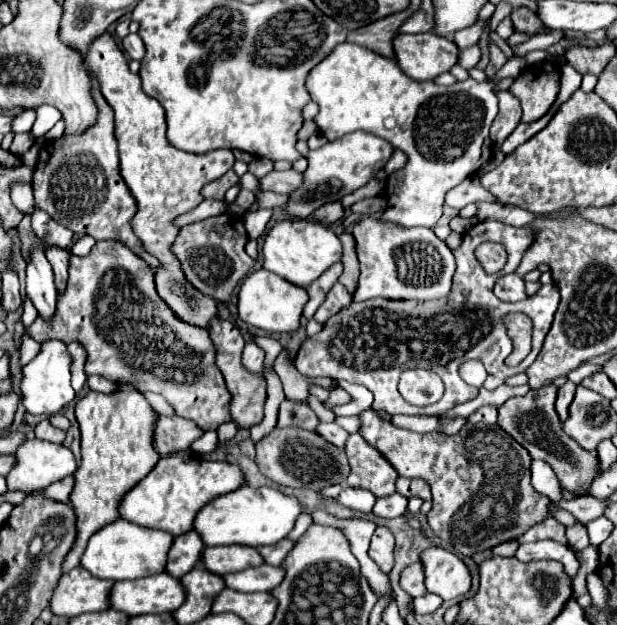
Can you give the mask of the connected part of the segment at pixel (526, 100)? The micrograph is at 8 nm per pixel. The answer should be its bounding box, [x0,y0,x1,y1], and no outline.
[510,61,560,123]

